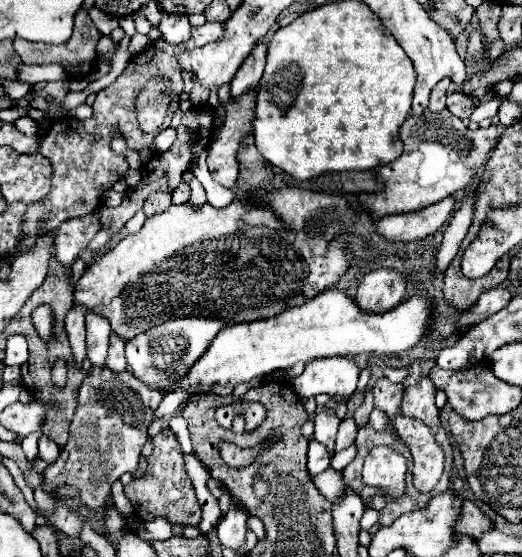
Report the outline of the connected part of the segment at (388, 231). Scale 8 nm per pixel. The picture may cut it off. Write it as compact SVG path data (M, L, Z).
M450 196L438 204L428 208L406 212L406 214L390 214L376 222L378 234L388 240L398 242L414 242L424 240L426 236L434 234L442 224L446 224L456 210L456 198Z

